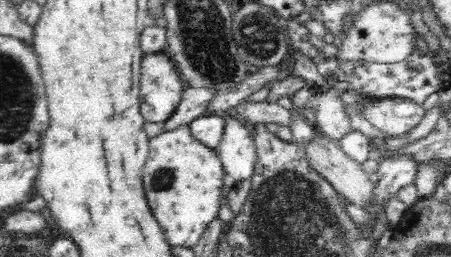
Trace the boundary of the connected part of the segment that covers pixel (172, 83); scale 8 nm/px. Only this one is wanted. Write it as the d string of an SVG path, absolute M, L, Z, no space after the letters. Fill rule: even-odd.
M145 53L141 64L140 113L145 122L171 120L186 88L171 58L162 53Z

